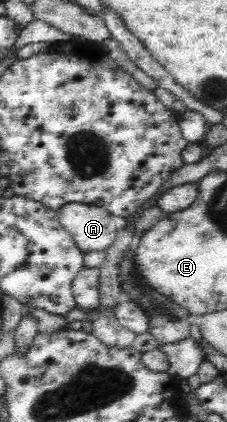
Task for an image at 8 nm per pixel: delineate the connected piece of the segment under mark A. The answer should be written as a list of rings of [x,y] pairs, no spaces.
[[[70,203],[58,210],[60,222],[83,252],[105,250],[115,242],[120,222],[96,205]]]

